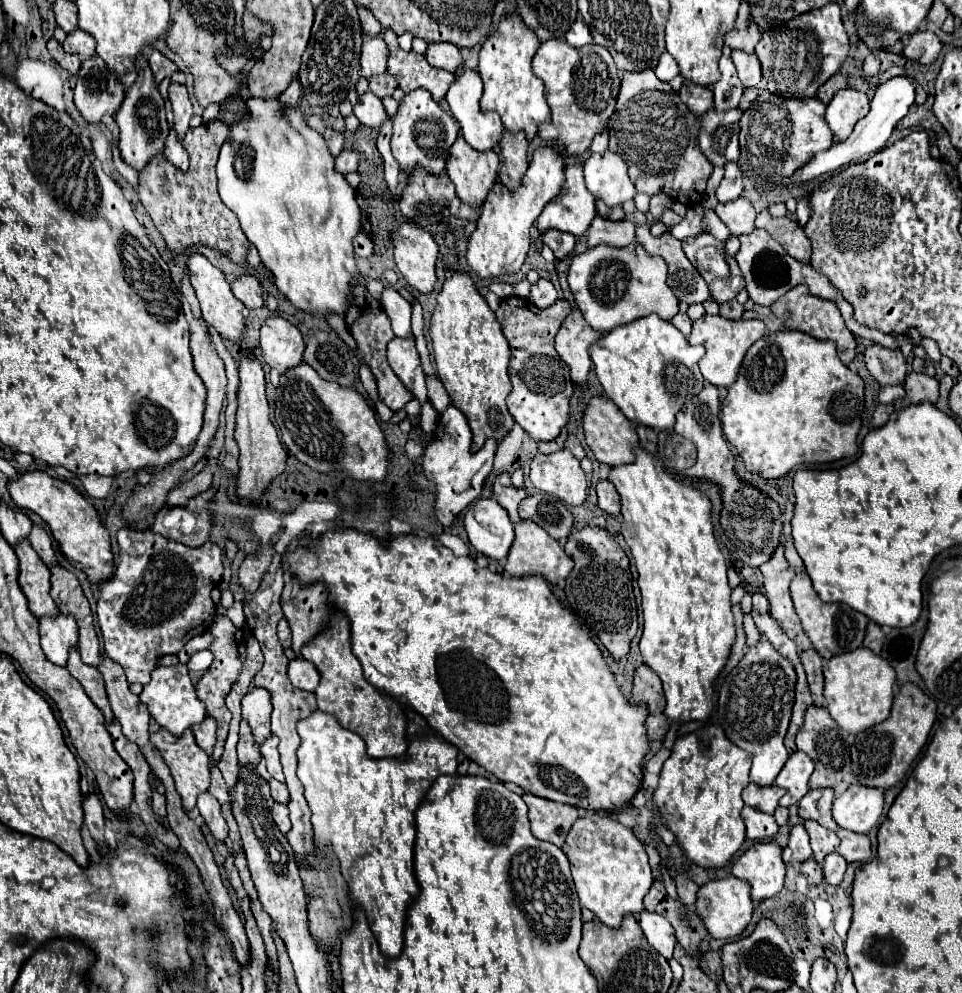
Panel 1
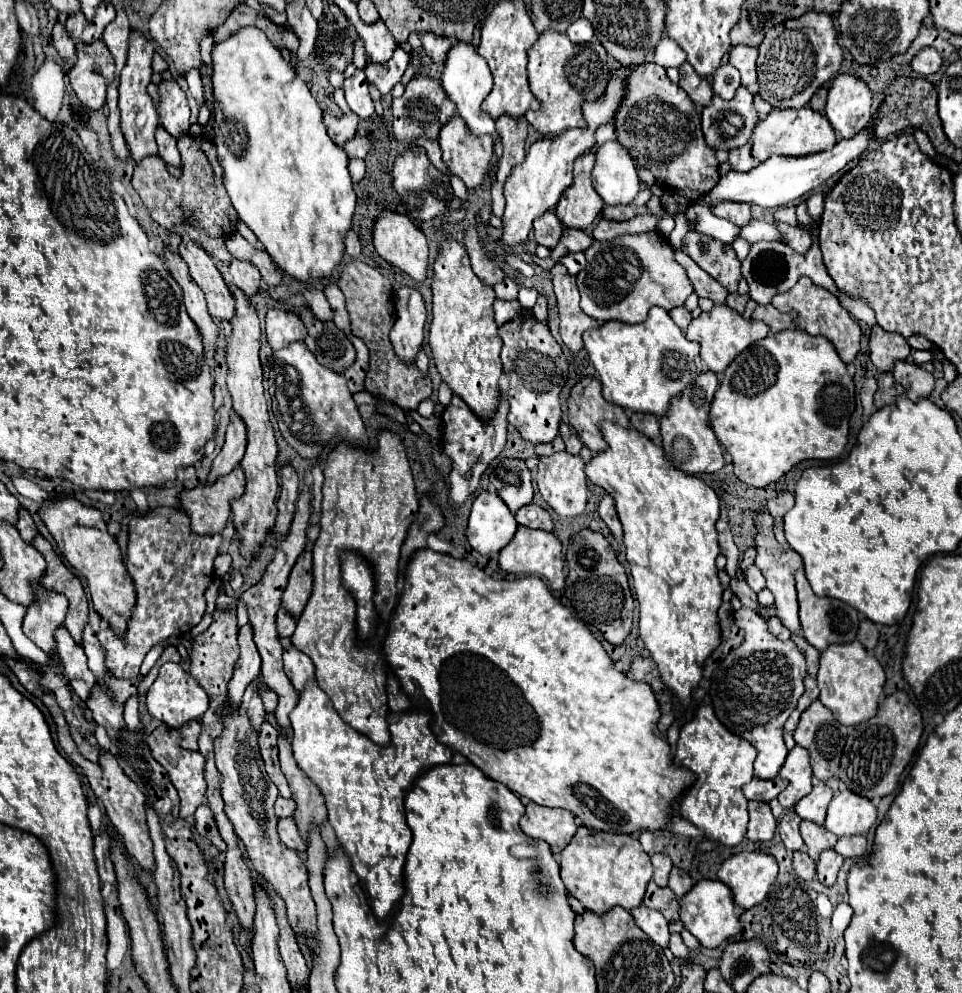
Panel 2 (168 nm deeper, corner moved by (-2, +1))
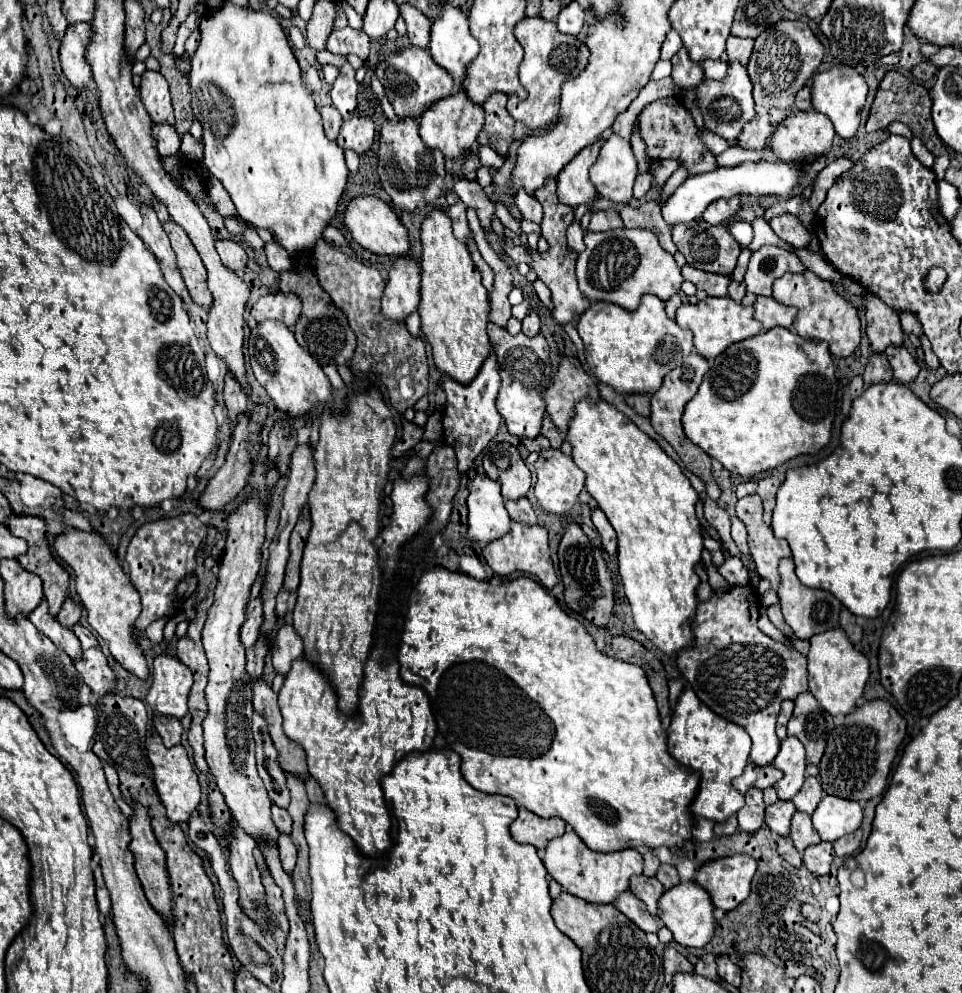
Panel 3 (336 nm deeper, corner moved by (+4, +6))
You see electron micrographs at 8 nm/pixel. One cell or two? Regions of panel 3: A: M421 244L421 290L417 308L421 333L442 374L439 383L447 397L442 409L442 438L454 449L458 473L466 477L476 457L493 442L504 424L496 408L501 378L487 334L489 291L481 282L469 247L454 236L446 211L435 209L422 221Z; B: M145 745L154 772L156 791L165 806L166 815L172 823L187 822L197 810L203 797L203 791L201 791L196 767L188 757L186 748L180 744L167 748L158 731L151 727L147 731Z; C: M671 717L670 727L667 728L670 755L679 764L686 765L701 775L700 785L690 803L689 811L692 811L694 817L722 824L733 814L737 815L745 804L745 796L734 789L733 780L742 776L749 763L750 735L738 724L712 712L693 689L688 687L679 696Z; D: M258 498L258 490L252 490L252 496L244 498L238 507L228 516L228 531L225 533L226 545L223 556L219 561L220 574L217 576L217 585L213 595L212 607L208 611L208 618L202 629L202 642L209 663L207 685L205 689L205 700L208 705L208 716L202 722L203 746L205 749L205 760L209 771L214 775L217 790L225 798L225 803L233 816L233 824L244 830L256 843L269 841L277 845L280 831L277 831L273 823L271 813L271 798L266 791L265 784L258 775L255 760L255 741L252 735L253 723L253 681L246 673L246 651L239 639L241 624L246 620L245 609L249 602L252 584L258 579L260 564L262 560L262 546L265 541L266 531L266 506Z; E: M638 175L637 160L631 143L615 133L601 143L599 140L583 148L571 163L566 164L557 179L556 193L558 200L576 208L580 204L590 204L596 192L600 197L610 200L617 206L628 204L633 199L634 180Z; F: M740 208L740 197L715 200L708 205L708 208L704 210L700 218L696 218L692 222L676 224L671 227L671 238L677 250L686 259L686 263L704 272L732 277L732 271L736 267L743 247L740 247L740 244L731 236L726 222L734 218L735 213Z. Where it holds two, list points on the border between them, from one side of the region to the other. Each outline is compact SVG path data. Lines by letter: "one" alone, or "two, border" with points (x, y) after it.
A: two, border (492, 350), (483, 361), (475, 376), (466, 384), (462, 384), (448, 375), (442, 375)
B: one
C: one
D: one
E: two, border (601, 143), (596, 159), (588, 171), (588, 179), (596, 191)
F: two, border (700, 217), (712, 224), (725, 222)

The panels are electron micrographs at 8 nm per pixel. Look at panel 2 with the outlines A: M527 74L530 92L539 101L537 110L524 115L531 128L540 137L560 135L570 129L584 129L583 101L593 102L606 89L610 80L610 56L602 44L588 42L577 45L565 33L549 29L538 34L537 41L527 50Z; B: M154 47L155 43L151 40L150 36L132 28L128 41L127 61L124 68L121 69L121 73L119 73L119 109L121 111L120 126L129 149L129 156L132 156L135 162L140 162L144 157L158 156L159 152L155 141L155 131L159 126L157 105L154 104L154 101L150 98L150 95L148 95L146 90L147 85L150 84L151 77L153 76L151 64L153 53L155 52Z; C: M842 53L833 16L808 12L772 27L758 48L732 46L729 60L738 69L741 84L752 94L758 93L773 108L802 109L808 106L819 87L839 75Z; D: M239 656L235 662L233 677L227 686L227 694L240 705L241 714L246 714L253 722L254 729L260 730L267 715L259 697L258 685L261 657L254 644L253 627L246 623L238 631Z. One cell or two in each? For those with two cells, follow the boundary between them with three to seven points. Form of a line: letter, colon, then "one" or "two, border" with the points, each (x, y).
A: one
B: one
C: two, border (758, 48), (756, 60), (757, 92)
D: two, border (258, 678), (255, 677), (244, 688), (239, 703)

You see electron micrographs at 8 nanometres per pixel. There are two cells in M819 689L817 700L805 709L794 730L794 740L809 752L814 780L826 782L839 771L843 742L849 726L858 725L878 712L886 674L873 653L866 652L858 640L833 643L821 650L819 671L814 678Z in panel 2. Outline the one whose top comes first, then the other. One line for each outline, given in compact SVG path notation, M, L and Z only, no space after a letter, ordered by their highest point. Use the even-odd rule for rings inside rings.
M858 640L849 643L833 643L821 650L819 671L814 678L819 689L820 700L830 709L834 718L847 727L858 725L878 712L883 697L886 674L873 653L866 652Z
M820 700L812 701L811 705L802 713L793 736L796 743L809 752L814 780L826 782L837 774L847 732L848 727L836 720L830 709L827 709Z

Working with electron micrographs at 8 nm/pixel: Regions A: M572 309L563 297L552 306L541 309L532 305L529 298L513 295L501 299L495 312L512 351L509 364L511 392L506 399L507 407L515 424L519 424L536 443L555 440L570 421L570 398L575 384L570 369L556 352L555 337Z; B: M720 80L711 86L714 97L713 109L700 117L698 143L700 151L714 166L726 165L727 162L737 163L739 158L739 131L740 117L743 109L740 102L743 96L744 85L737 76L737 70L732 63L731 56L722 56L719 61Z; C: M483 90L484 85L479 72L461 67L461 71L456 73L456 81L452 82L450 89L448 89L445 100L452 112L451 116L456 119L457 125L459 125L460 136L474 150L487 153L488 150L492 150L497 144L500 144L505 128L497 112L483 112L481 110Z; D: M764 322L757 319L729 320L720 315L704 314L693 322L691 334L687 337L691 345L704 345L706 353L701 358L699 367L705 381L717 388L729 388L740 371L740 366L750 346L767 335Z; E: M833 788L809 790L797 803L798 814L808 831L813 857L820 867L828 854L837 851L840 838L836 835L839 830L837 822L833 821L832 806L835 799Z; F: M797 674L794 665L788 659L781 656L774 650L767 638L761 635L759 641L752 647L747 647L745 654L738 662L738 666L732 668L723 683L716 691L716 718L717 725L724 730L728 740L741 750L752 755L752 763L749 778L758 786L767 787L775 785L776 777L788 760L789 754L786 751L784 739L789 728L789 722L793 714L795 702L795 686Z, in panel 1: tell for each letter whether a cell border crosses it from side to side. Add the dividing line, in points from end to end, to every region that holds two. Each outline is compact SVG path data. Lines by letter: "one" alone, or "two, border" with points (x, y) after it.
A: one
B: two, border (739, 108), (727, 109), (723, 112), (713, 109)
C: one
D: one
E: two, border (805, 820), (813, 819), (835, 831)
F: one

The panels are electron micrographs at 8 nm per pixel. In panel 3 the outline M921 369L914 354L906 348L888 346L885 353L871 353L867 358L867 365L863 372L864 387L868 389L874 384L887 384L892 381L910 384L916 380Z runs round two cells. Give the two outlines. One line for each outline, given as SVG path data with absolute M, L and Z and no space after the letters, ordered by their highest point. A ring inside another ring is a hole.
M888 346L885 349L885 356L892 368L895 382L905 385L910 384L920 374L921 366L915 359L914 354L906 350L906 348Z
M871 353L867 358L867 365L863 372L863 383L865 389L874 384L887 384L887 382L895 381L892 368L885 356L885 353Z

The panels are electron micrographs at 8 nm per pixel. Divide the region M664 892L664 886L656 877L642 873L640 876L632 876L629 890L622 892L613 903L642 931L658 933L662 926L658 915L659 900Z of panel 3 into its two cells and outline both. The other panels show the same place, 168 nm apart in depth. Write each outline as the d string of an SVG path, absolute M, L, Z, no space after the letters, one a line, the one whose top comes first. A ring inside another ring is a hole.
M644 873L640 876L632 876L629 881L629 889L641 903L648 907L648 912L661 924L658 915L659 900L664 895L665 888L656 877L648 877Z
M630 889L622 892L613 903L626 918L629 918L629 920L634 922L634 924L644 932L658 933L662 926L662 924L659 924L659 922L654 919L654 916L648 912L648 907L645 907L645 904L641 903L641 900L637 899Z

